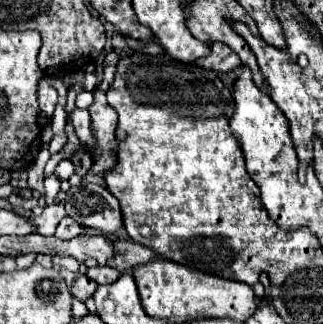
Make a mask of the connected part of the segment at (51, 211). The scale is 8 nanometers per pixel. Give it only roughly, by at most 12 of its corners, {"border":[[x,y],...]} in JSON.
{"border":[[60,203],[44,207],[42,215],[32,217],[40,235],[54,235],[66,217]]}

